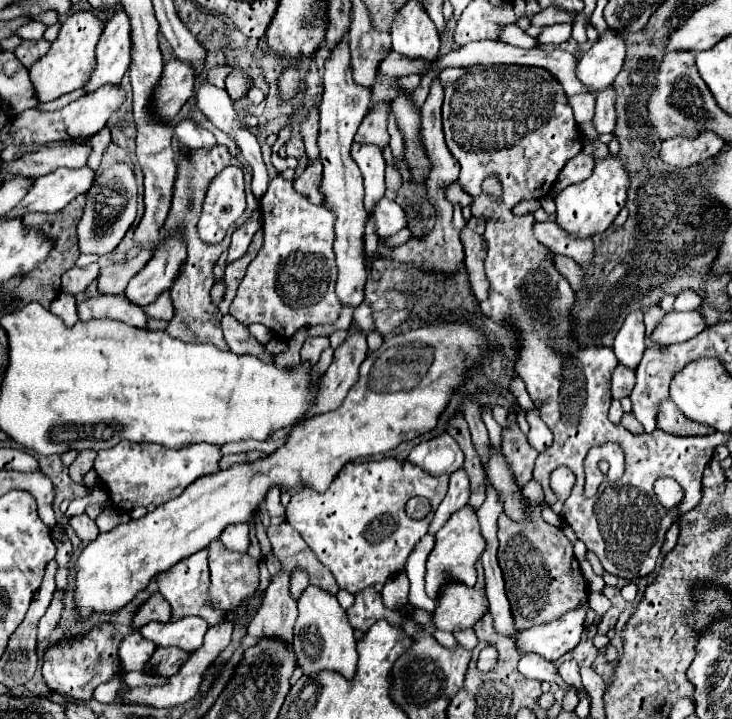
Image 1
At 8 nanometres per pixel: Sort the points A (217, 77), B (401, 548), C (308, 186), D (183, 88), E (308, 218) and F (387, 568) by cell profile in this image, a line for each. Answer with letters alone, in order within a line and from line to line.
A
B F
C
D
E

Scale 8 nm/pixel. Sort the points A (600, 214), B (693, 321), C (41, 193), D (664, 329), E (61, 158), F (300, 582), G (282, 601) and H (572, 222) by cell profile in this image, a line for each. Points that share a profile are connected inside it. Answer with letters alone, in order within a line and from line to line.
A H
B D
C
E
F
G

